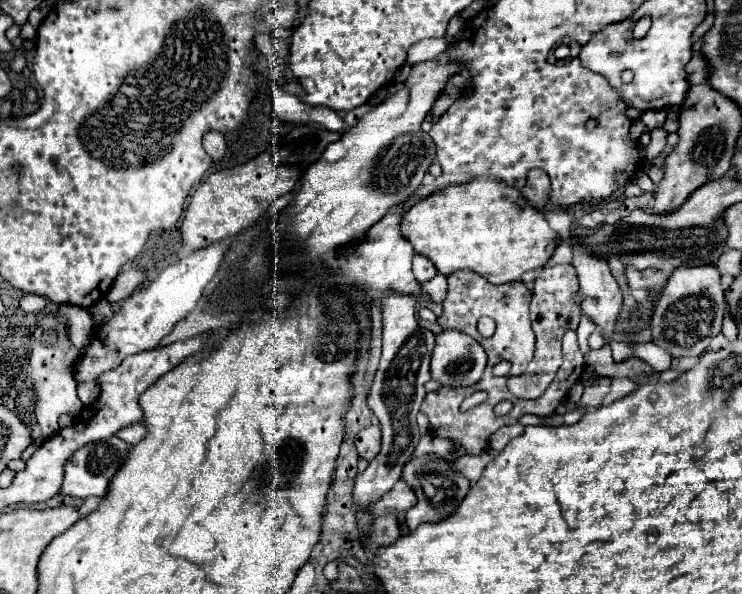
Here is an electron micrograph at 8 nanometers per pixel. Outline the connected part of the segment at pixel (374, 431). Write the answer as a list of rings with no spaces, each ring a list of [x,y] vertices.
[[[368,426],[364,430],[360,430],[356,434],[356,450],[360,454],[360,458],[364,460],[372,460],[378,452],[380,452],[380,426]]]

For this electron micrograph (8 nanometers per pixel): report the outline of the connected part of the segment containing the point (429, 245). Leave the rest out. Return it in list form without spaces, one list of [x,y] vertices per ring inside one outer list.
[[[474,178],[470,184],[438,190],[428,198],[418,200],[402,218],[402,234],[414,246],[414,252],[430,258],[440,274],[448,276],[454,270],[474,270],[492,284],[518,280],[524,272],[548,264],[558,246],[558,234],[548,226],[544,214],[534,208],[520,190],[502,184],[502,180]]]

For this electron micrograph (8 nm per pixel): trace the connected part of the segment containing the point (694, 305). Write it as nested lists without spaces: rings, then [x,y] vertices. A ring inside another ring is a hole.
[[[682,264],[670,276],[664,292],[656,304],[652,318],[652,342],[672,354],[672,358],[700,356],[708,350],[710,340],[720,334],[722,328],[722,304],[724,288],[720,284],[720,272],[714,264],[690,266]]]

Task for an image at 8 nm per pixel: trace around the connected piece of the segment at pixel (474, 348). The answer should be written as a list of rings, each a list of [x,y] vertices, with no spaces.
[[[442,330],[436,334],[432,354],[432,378],[448,386],[472,386],[486,368],[484,348],[458,330]]]

